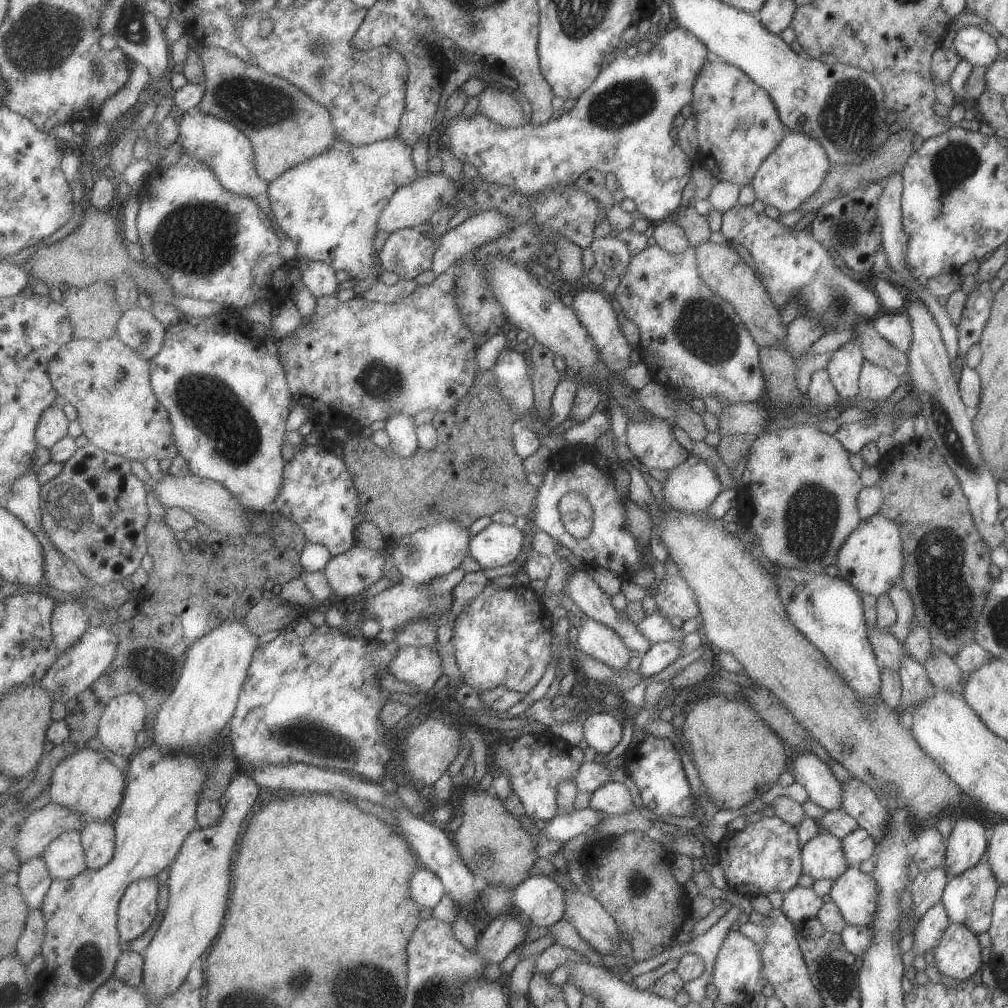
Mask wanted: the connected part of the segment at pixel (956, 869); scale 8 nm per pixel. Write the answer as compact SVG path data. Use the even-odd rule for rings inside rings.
M969 818L955 821L951 834L946 838L943 866L949 877L956 877L973 868L985 857L986 840L984 827Z

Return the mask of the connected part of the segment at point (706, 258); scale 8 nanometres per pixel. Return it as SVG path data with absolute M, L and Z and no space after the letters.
M705 241L692 247L699 278L719 298L731 304L739 320L745 325L747 332L758 347L777 347L787 351L793 359L798 359L807 352L793 352L786 345L786 326L783 324L779 307L772 301L762 282L753 275L749 266L733 250L731 245Z

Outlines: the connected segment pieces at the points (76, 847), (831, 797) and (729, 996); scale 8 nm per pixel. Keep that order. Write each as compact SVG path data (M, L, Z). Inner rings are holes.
M82 831L63 833L44 854L52 877L70 880L88 869L87 855L82 843Z
M815 753L798 754L793 762L794 782L802 786L807 798L826 811L841 809L841 782Z
M728 930L719 947L712 970L712 984L718 990L717 999L722 1002L747 1003L754 993L759 993L764 984L759 981L762 972L760 946L739 931Z

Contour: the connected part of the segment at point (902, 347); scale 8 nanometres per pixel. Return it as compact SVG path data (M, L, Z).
M903 309L885 311L881 316L875 316L871 323L879 336L882 336L900 353L906 354L911 344L912 330L908 316Z

